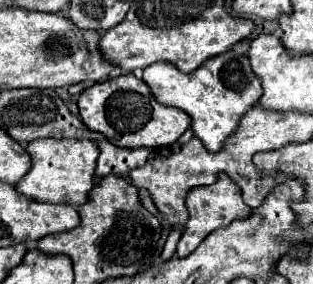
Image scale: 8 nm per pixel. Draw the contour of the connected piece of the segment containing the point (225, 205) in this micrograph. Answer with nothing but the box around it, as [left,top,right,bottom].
[176,173,250,257]

